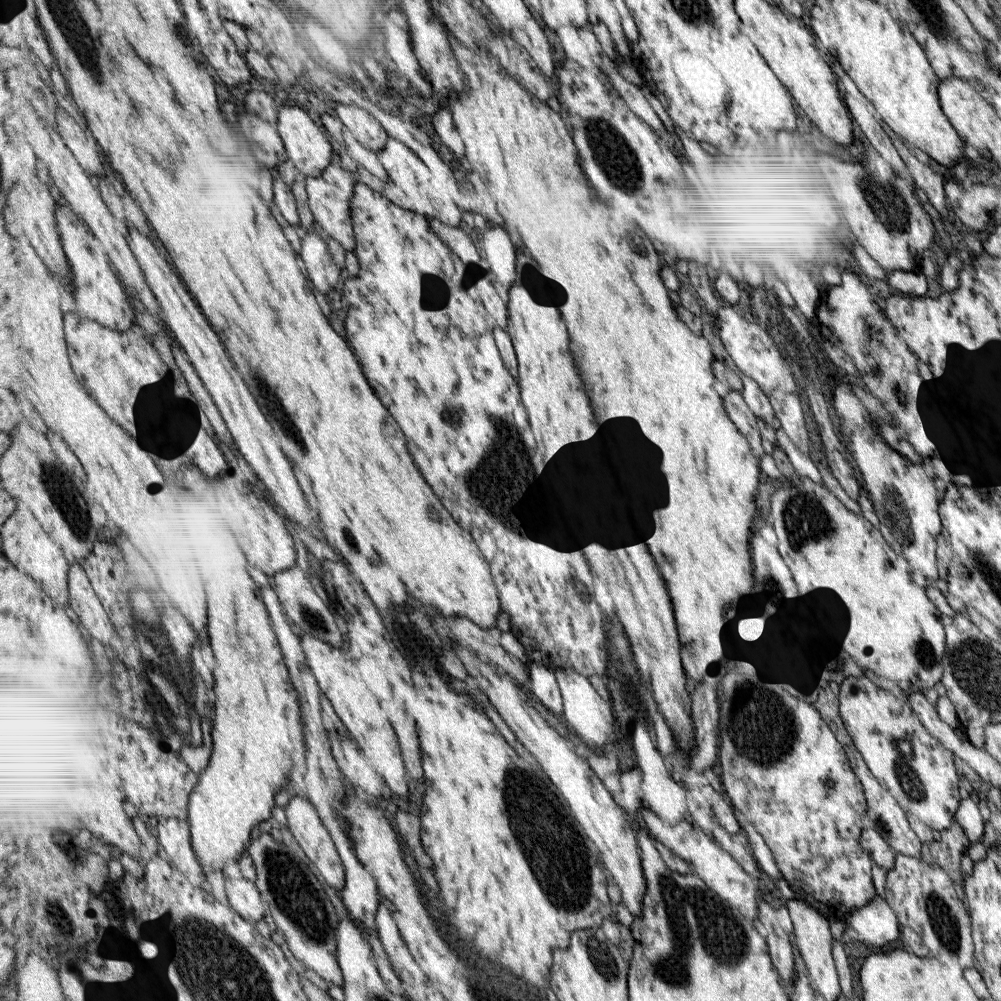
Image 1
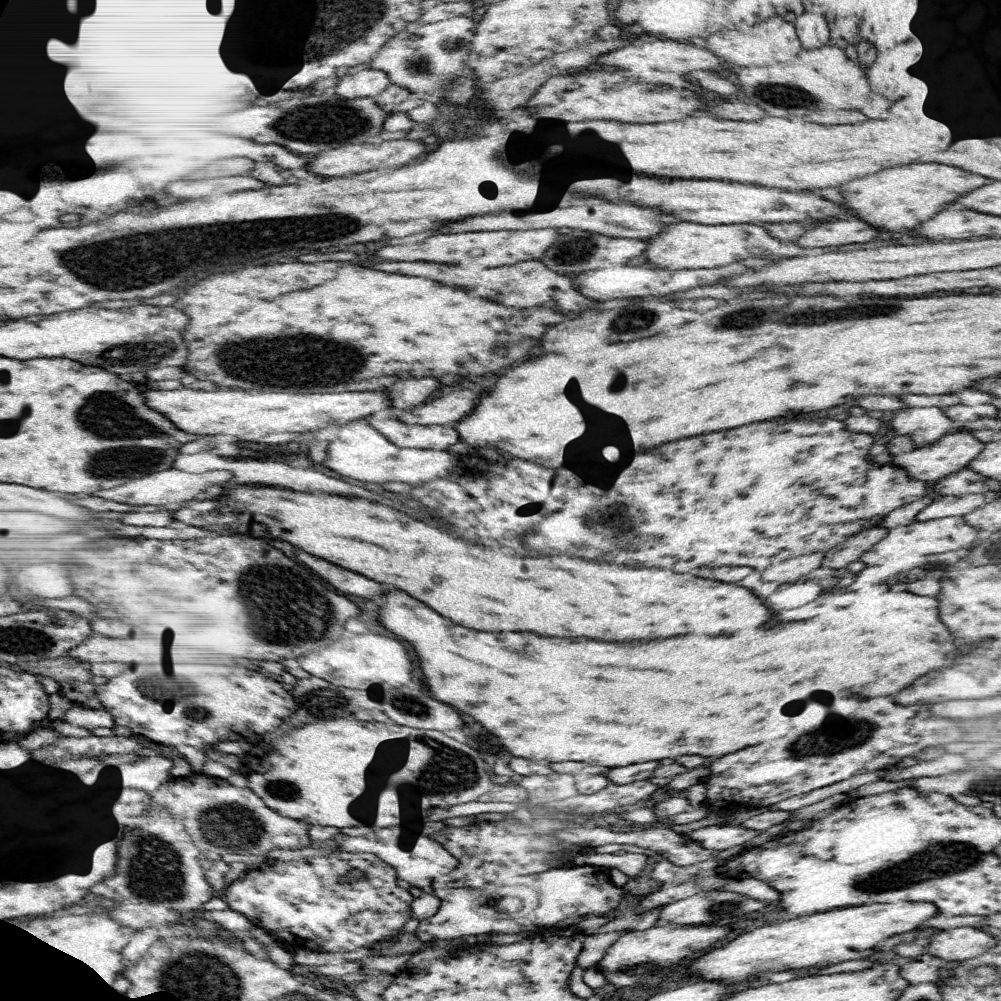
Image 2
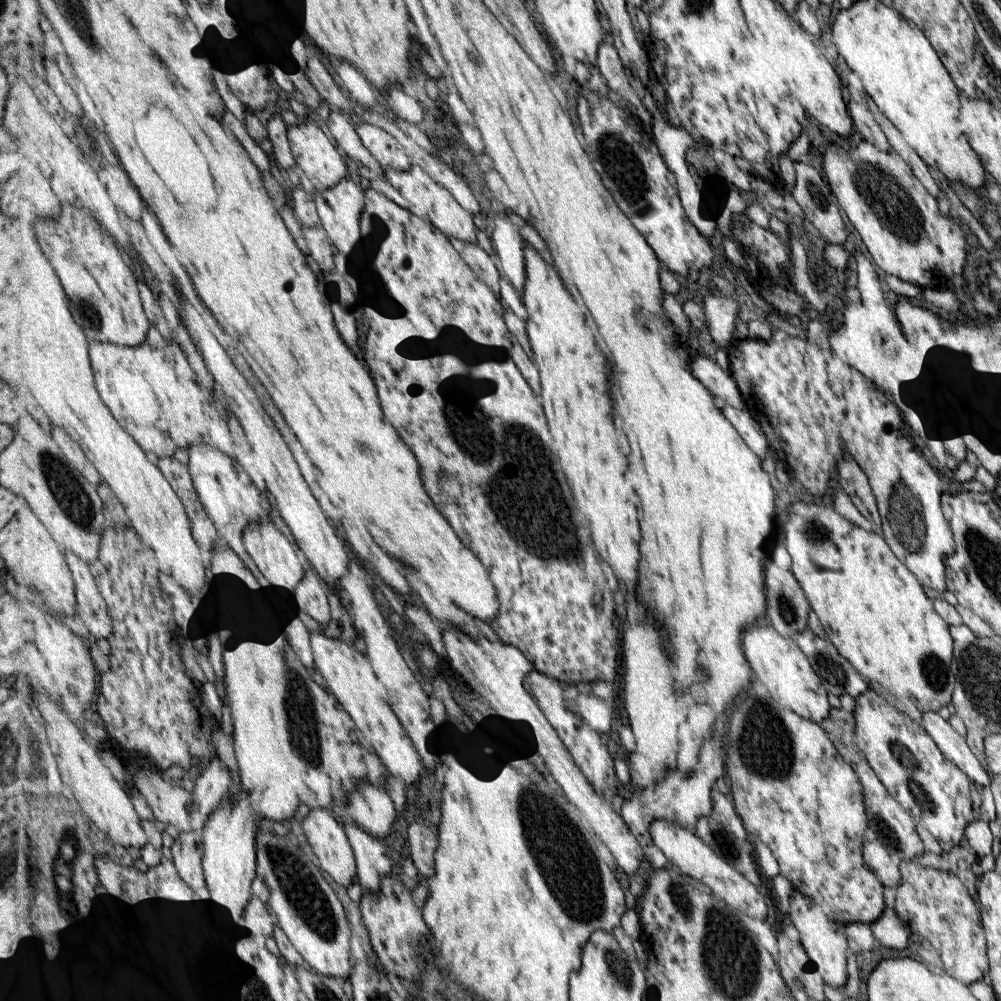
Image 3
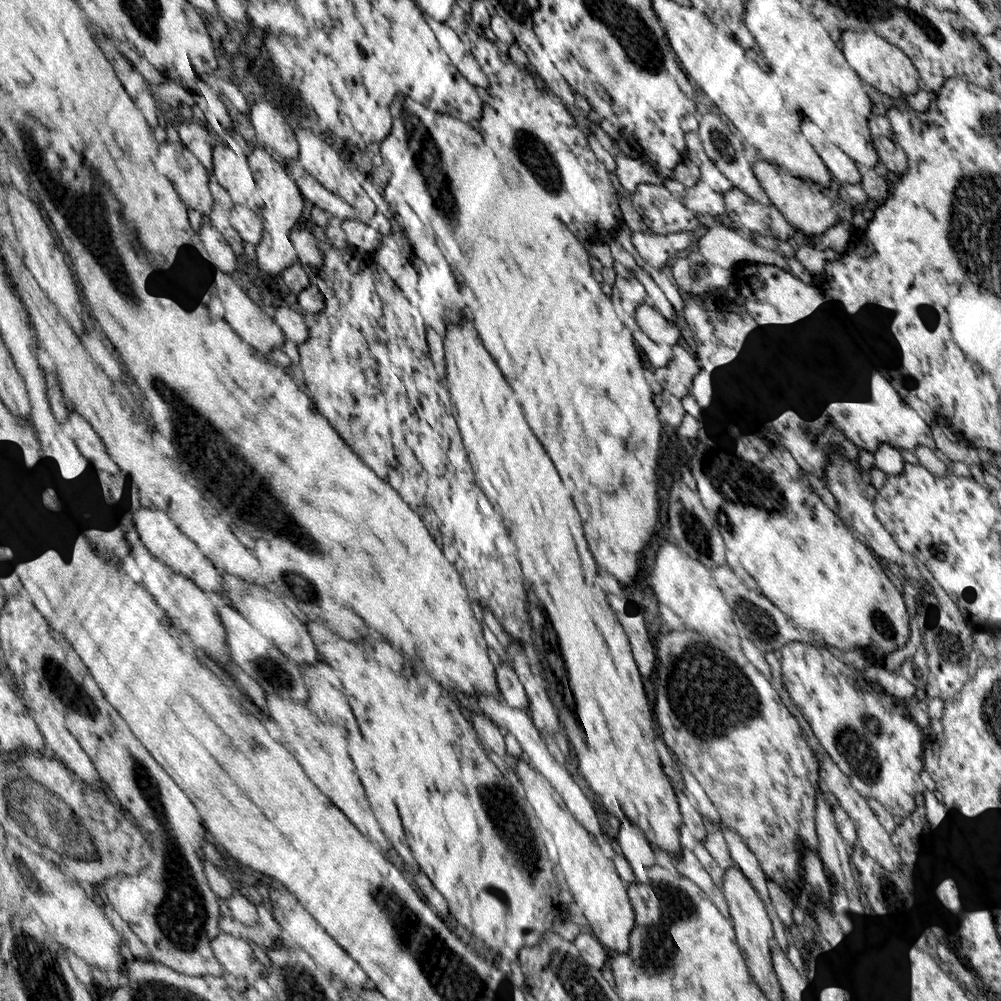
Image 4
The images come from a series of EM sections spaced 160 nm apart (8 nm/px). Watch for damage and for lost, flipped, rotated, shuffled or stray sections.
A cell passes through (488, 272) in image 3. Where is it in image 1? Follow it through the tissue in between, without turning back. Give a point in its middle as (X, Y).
(463, 244)

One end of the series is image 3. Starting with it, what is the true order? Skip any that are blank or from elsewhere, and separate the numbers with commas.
3, 1, 2, 4

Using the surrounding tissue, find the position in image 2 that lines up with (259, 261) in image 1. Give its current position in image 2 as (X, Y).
(918, 373)

